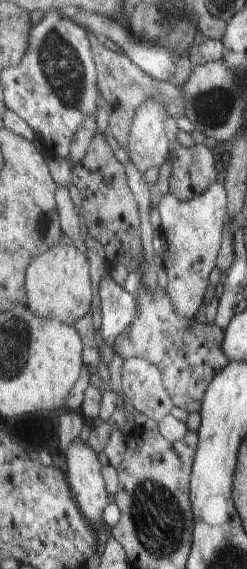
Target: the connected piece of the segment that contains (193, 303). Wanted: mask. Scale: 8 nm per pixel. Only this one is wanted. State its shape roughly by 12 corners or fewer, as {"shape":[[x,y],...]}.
{"shape":[[224,180],[158,206],[167,288],[195,320],[228,230]]}

